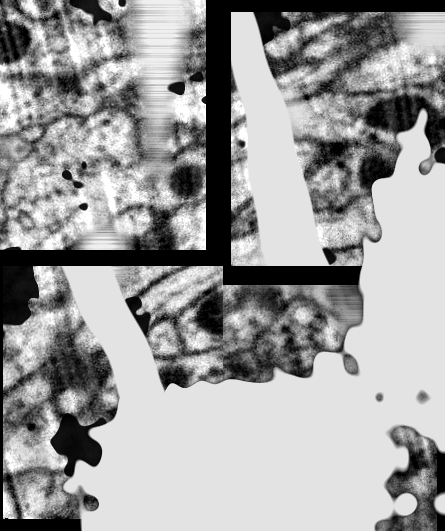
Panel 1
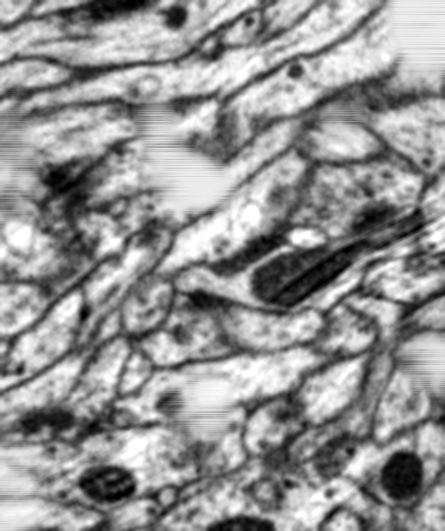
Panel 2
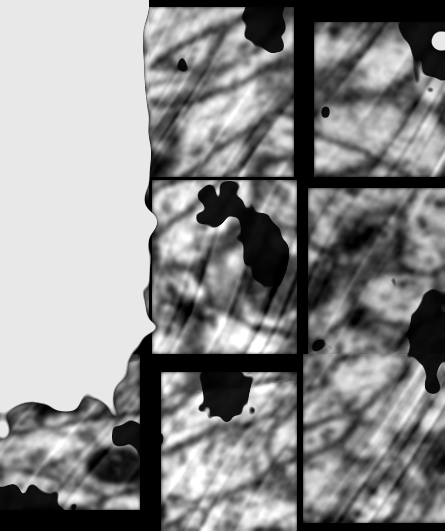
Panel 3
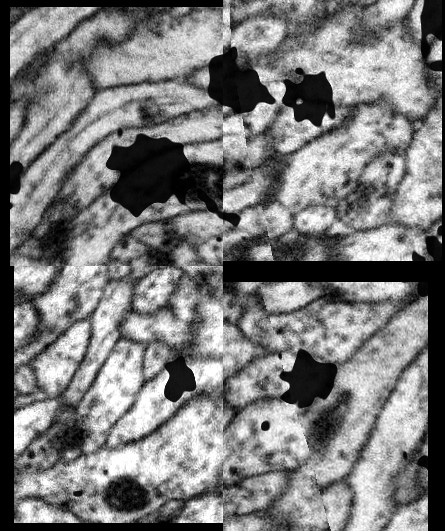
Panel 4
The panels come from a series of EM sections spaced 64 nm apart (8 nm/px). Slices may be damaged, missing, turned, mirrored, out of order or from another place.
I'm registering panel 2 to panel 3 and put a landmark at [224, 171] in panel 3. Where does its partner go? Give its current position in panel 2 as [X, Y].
[258, 169]

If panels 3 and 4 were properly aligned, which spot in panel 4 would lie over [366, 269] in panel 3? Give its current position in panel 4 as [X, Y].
[368, 222]

